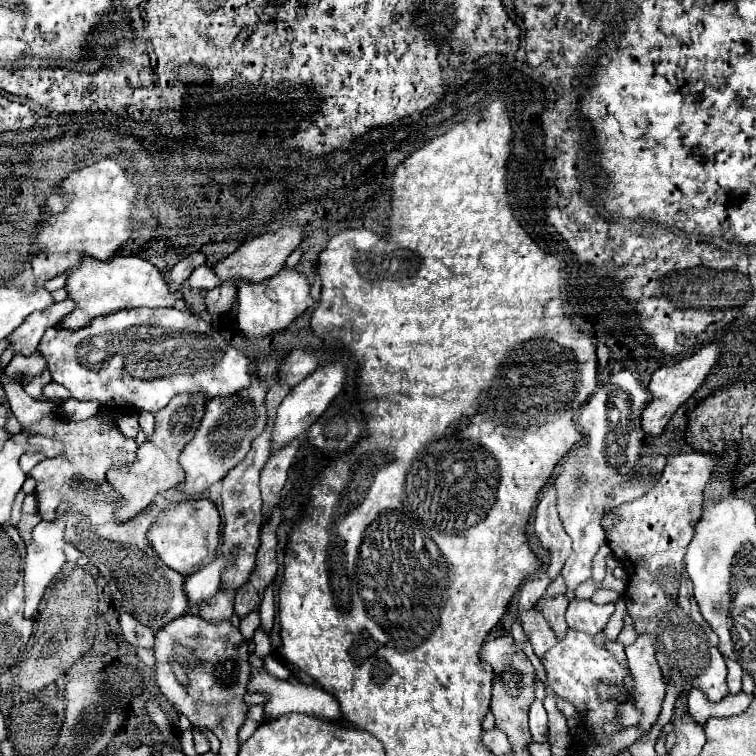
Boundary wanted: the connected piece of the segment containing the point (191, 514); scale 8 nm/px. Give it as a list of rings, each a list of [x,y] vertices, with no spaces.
[[[209,498],[185,500],[167,506],[157,516],[157,520],[149,528],[149,542],[151,548],[161,556],[161,560],[169,568],[177,570],[183,576],[189,576],[191,572],[197,572],[215,558],[219,546],[219,526],[221,526],[219,510]]]

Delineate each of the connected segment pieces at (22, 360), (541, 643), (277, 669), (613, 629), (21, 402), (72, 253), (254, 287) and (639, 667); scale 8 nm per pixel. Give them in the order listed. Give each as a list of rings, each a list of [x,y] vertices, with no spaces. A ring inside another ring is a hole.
[[[39,352],[31,354],[31,356],[17,354],[17,356],[13,356],[11,364],[5,368],[5,376],[15,378],[17,372],[23,372],[25,376],[39,376],[43,372],[43,368],[47,368],[47,362]]]
[[[531,610],[531,612],[523,614],[521,622],[523,622],[523,630],[529,634],[533,652],[537,654],[537,658],[543,658],[545,652],[557,644],[555,632],[549,628],[547,620],[537,610]]]
[[[267,656],[267,658],[263,658],[263,662],[265,662],[265,668],[267,668],[267,672],[271,676],[281,678],[281,680],[289,680],[291,678],[291,672],[285,670],[285,666],[275,656]]]
[[[620,597],[614,605],[615,612],[604,629],[606,641],[616,640],[623,627],[623,619],[626,612],[624,597]]]
[[[3,380],[3,386],[5,386],[5,394],[9,398],[9,404],[11,404],[11,410],[15,414],[15,418],[19,420],[19,424],[23,428],[39,422],[41,418],[45,416],[53,416],[55,414],[55,406],[51,402],[39,402],[39,400],[33,400],[23,388],[19,382],[15,380]]]
[[[99,160],[83,170],[71,172],[59,182],[59,188],[67,192],[67,208],[37,224],[39,232],[33,240],[35,250],[29,256],[29,266],[37,282],[47,282],[67,272],[79,264],[81,256],[109,260],[131,236],[131,214],[137,200],[137,188],[115,160]]]
[[[281,270],[277,276],[259,282],[239,282],[239,296],[237,296],[237,328],[241,334],[249,336],[255,334],[255,338],[263,338],[275,332],[281,332],[289,328],[289,324],[301,316],[309,306],[313,306],[313,298],[309,294],[309,282],[303,274],[297,270]]]
[[[649,634],[637,636],[635,644],[625,648],[625,654],[629,660],[631,678],[635,682],[631,702],[641,712],[641,720],[637,726],[643,730],[641,738],[645,738],[659,718],[665,698],[665,684],[655,660],[655,648]]]

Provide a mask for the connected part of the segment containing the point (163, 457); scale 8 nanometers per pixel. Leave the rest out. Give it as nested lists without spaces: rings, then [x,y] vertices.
[[[203,394],[173,396],[173,400],[159,414],[155,414],[155,432],[151,438],[139,444],[135,460],[131,464],[123,464],[121,468],[111,468],[107,472],[107,482],[123,498],[123,506],[117,510],[117,518],[121,522],[133,518],[143,508],[147,508],[159,492],[169,490],[183,480],[183,468],[179,468],[179,454],[185,444],[195,436],[195,430],[203,420],[207,400],[209,398]]]

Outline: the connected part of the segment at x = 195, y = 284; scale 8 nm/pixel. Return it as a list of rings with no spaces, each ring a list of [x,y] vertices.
[[[199,266],[199,268],[195,268],[195,272],[191,274],[191,278],[189,278],[189,284],[191,284],[191,288],[197,288],[197,290],[205,290],[205,284],[207,282],[219,282],[219,278],[213,274],[213,270],[211,270],[211,266]]]

